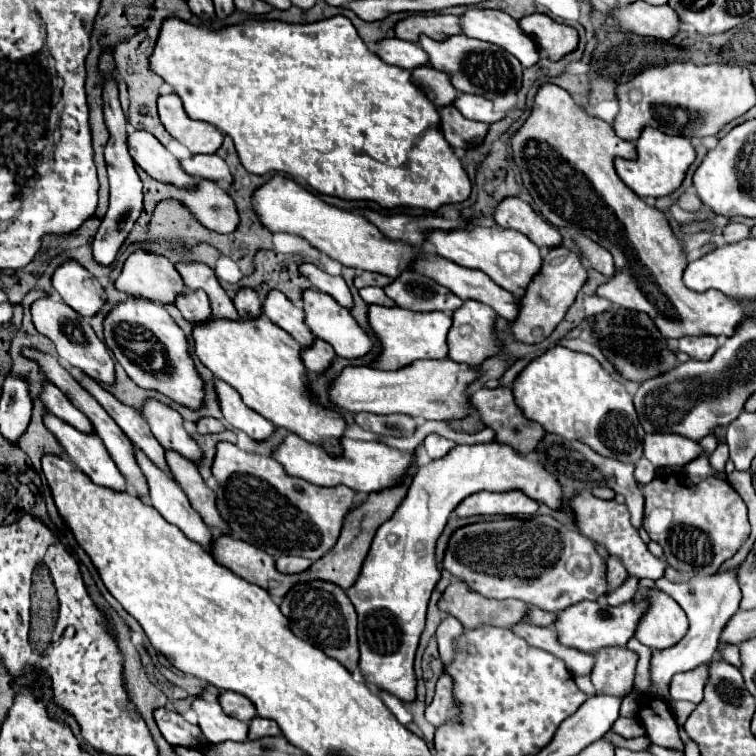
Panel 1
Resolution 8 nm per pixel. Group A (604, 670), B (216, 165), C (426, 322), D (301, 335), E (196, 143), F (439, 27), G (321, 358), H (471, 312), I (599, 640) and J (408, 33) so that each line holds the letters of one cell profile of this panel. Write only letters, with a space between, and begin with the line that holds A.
A
B
C
D
E
F J
G
H
I

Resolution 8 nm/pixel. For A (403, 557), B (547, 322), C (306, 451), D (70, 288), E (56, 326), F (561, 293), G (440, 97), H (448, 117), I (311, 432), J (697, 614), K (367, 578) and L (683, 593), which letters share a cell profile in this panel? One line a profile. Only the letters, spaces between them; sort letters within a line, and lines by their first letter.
A K
B F
C
D
E
G
H
I
J L

